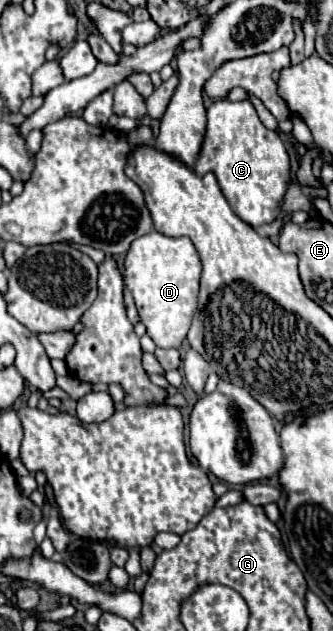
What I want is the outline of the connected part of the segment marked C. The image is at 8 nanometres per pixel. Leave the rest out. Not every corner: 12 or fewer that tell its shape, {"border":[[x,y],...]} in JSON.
{"border":[[219,99],[195,163],[251,227],[291,181],[279,133],[249,101]]}

